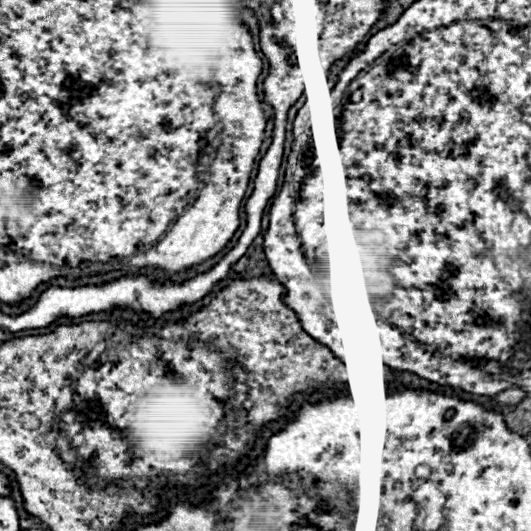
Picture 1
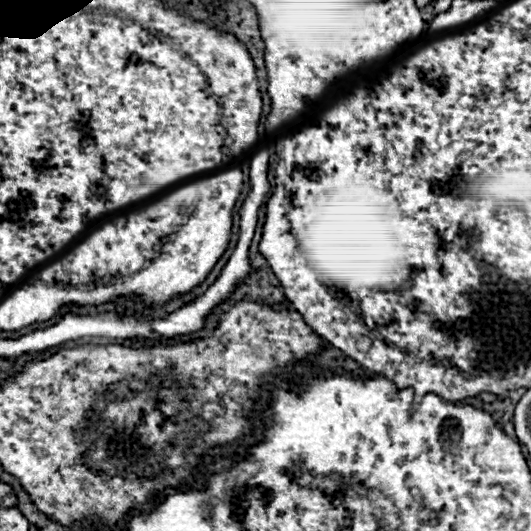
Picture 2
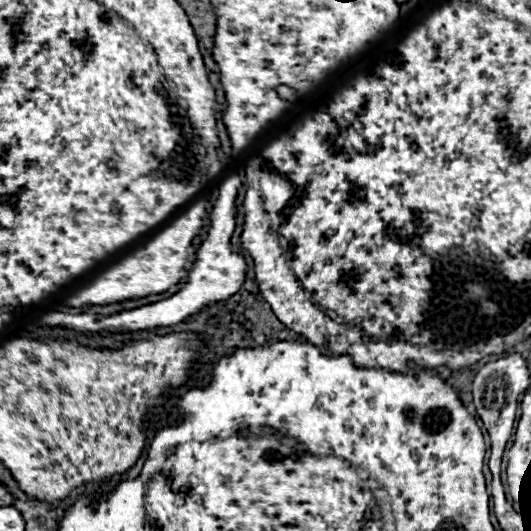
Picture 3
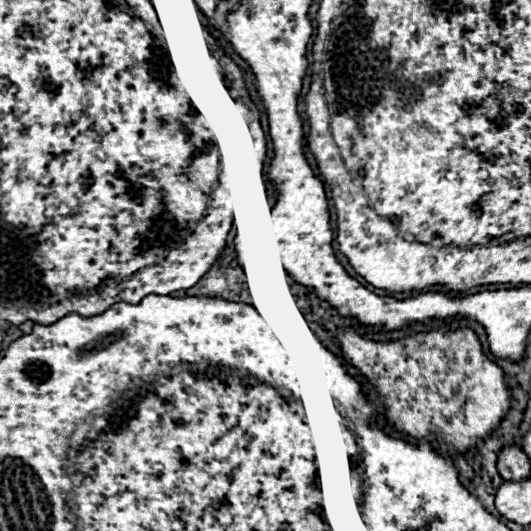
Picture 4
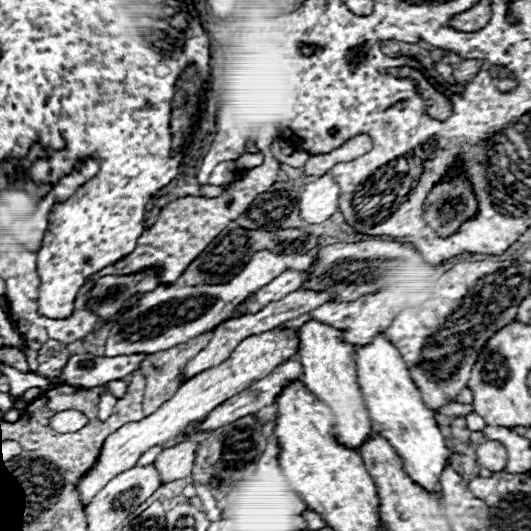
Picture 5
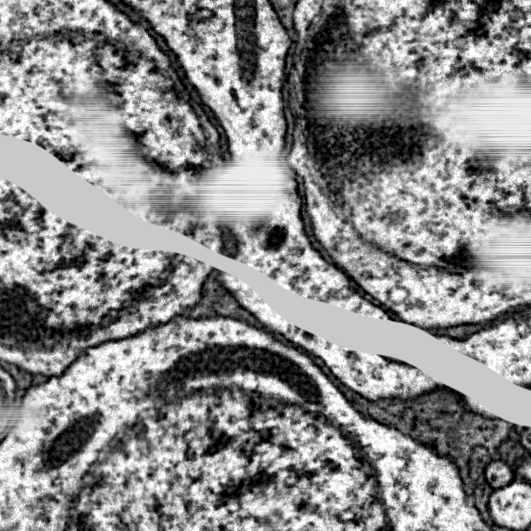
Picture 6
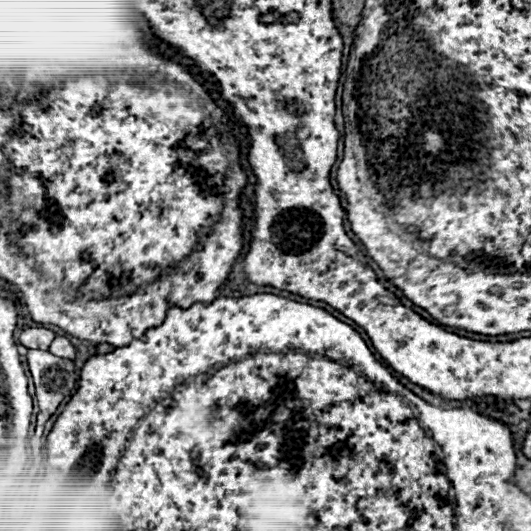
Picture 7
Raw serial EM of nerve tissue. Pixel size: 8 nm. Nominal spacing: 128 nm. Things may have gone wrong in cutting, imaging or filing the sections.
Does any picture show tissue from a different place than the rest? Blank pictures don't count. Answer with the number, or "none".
5

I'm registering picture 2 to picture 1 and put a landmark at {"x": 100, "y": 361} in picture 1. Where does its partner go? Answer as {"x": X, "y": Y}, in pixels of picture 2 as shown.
{"x": 105, "y": 373}

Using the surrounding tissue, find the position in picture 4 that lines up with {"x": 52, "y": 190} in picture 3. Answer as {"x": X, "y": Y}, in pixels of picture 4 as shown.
{"x": 456, "y": 120}

